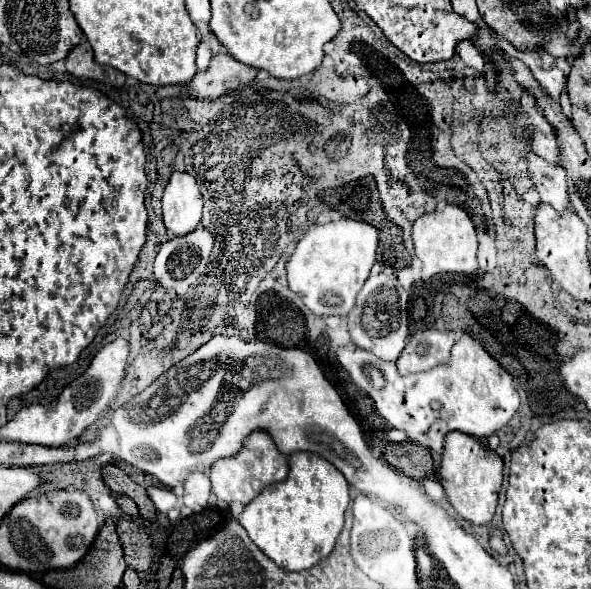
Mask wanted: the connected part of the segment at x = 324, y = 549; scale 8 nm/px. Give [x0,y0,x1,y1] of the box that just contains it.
[239,451,349,571]

